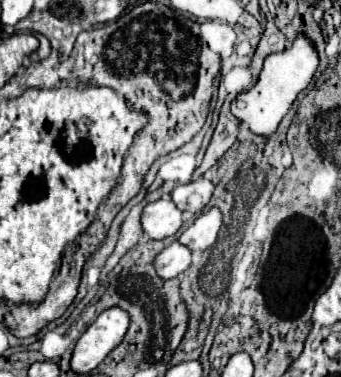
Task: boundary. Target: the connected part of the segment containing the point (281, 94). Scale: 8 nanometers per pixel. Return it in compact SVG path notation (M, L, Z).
M298 34L288 48L266 56L256 84L232 100L232 104L230 104L232 114L240 122L248 124L248 128L254 134L270 136L278 128L278 124L286 116L286 112L290 110L296 96L312 82L318 64L320 64L320 60L318 60L314 42L306 34Z

